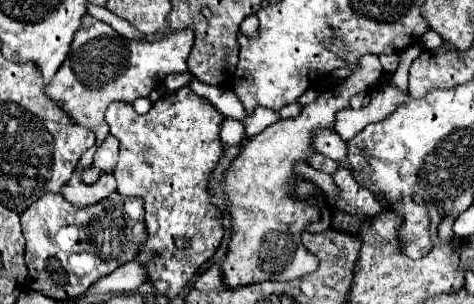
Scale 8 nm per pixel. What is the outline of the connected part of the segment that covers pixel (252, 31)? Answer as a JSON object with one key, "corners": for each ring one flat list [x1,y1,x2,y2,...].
{"corners":[[248,16,242,24,240,24,240,32,248,38,254,38,258,34,258,18,256,16]]}

